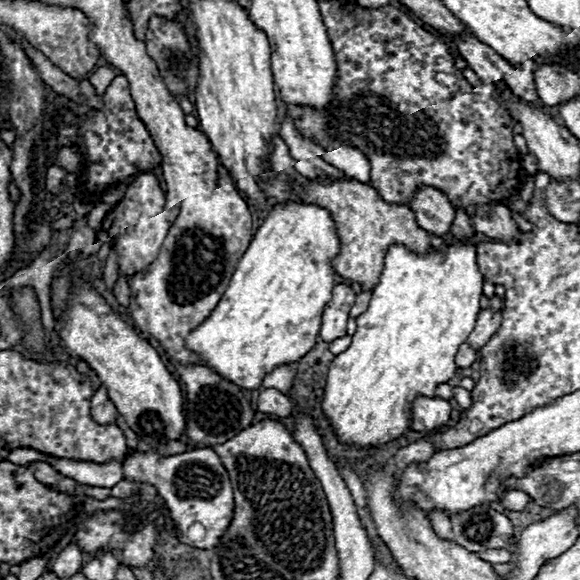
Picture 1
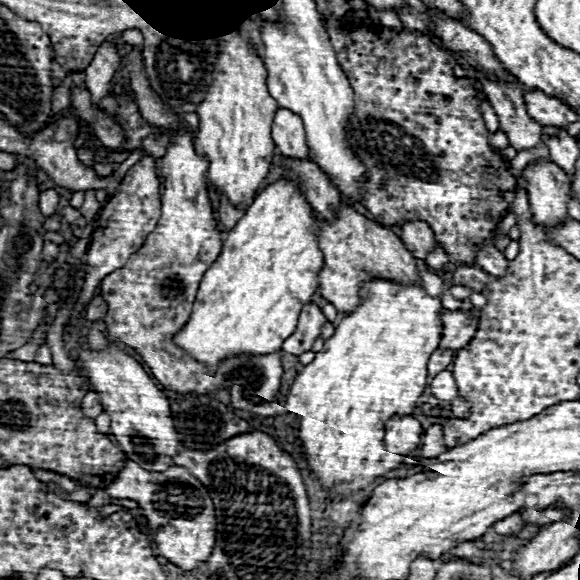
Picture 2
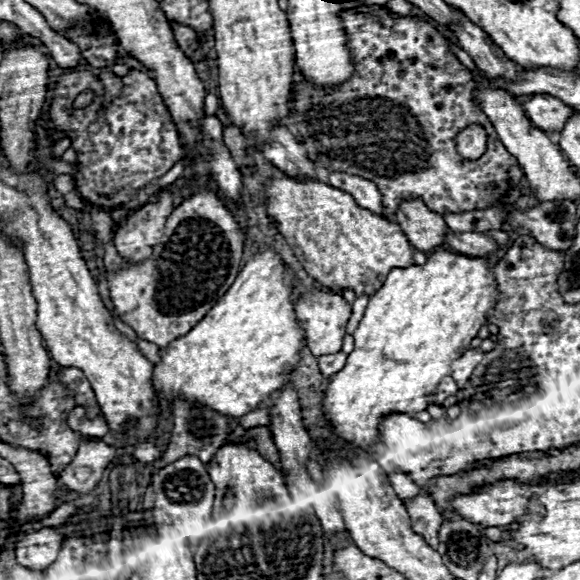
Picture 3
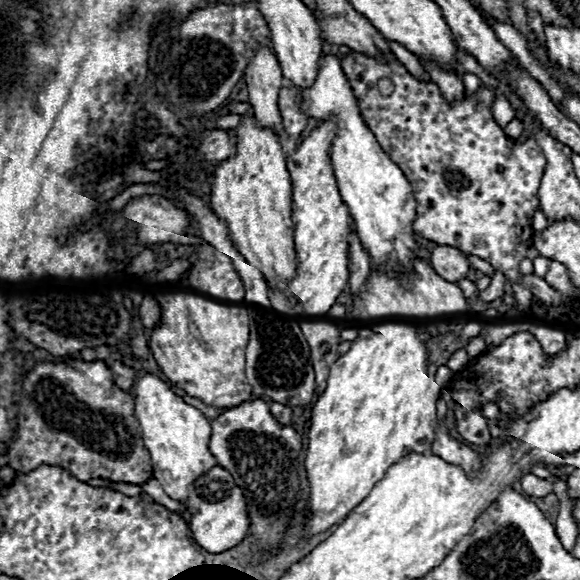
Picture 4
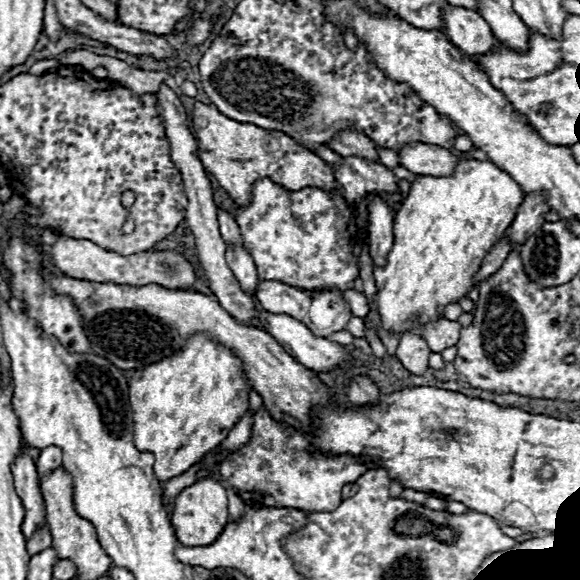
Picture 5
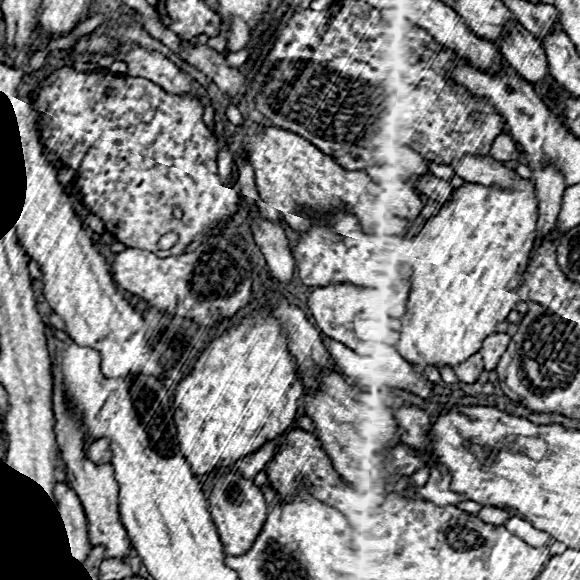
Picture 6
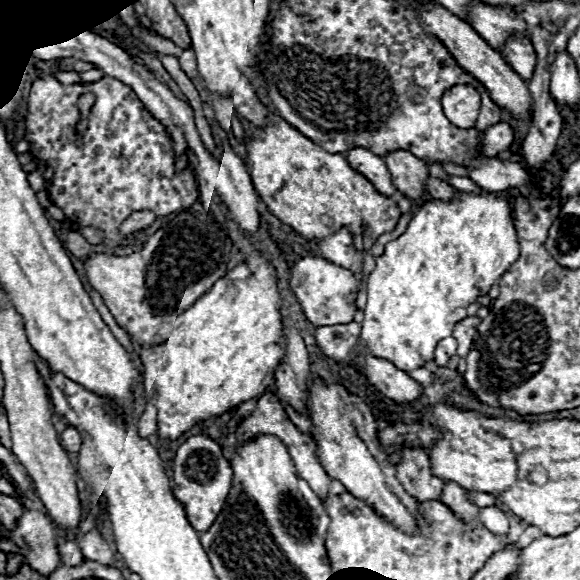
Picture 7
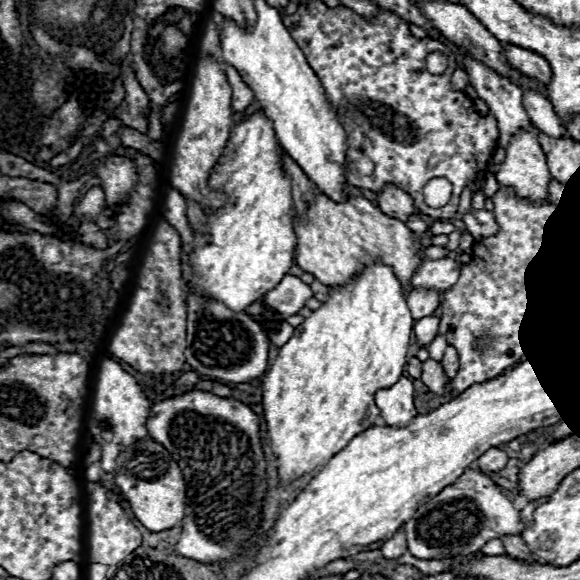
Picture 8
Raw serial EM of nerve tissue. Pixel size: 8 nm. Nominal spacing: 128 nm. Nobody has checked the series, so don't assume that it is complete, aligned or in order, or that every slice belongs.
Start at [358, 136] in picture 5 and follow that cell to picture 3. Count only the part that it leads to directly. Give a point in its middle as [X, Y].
[427, 231]

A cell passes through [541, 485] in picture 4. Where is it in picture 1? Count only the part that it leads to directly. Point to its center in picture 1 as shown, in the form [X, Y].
[516, 502]

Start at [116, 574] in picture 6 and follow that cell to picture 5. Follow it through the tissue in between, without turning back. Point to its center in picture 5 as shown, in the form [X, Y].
[64, 570]

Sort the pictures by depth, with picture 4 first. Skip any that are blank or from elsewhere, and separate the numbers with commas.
4, 8, 2, 1, 3, 7, 6, 5

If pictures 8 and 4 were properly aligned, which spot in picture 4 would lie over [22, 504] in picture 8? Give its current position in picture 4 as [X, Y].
[38, 512]

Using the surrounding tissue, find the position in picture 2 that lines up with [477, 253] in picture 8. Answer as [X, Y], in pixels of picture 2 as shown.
[502, 304]

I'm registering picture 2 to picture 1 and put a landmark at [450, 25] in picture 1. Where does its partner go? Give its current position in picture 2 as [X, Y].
[451, 31]

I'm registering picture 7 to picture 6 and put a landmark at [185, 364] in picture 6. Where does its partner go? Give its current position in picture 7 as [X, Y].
[146, 363]

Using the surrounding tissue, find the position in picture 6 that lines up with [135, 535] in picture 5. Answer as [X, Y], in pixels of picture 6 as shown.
[173, 542]

